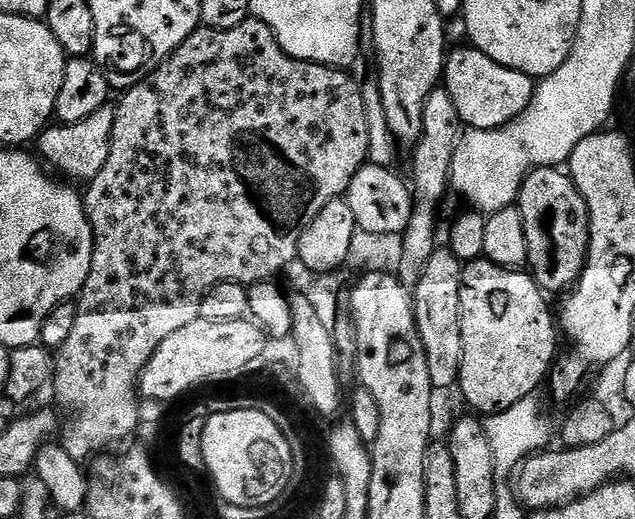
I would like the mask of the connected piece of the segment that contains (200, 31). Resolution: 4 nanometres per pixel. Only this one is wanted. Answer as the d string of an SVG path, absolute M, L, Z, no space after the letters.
M250 18L231 30L198 27L168 60L164 60L148 78L128 89L121 101L116 101L111 154L107 154L103 170L99 170L99 174L88 181L86 188L89 189L83 192L85 213L93 231L91 274L87 274L87 282L75 300L75 327L67 342L55 349L53 357L51 393L57 399L56 407L69 415L69 421L66 424L64 421L60 429L59 443L73 460L85 462L98 454L108 453L112 444L127 439L133 431L138 430L141 404L139 381L147 362L151 362L151 354L163 346L163 338L171 338L175 330L183 330L183 326L191 326L191 322L201 319L203 298L215 285L235 282L248 286L273 280L276 272L283 271L289 263L297 260L301 232L312 222L315 214L319 214L327 202L348 193L351 178L355 178L371 155L371 133L367 126L367 106L363 106L361 84L353 81L349 75L343 68L328 68L326 64L312 64L291 58L281 49L267 22Z

